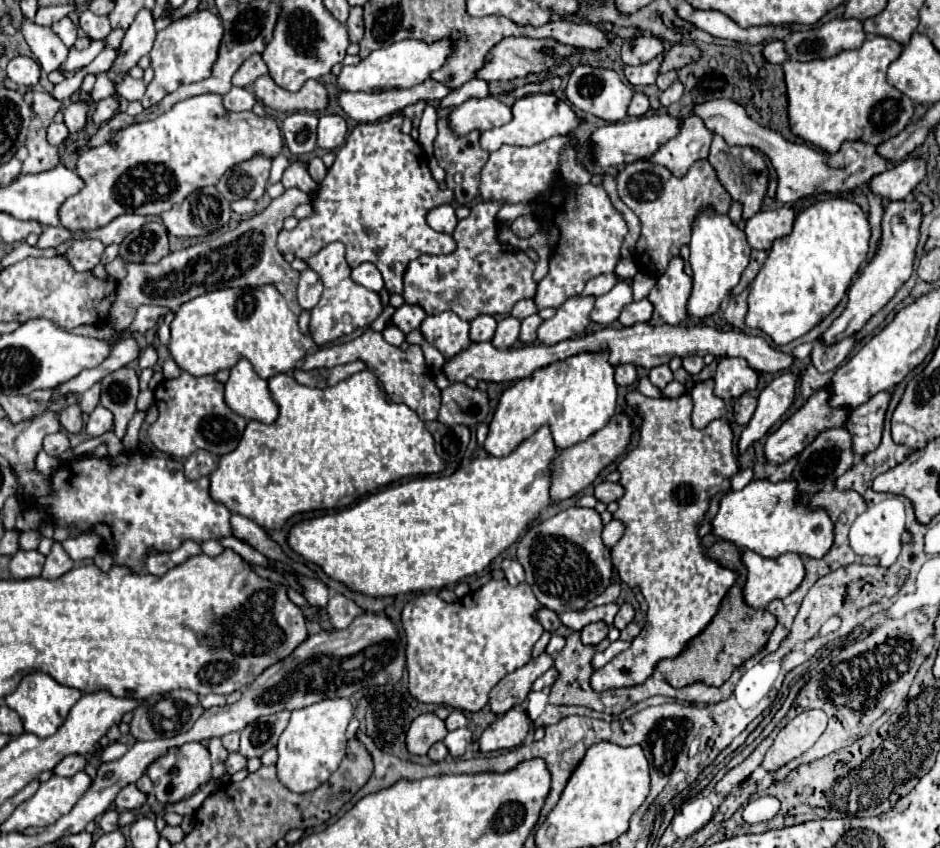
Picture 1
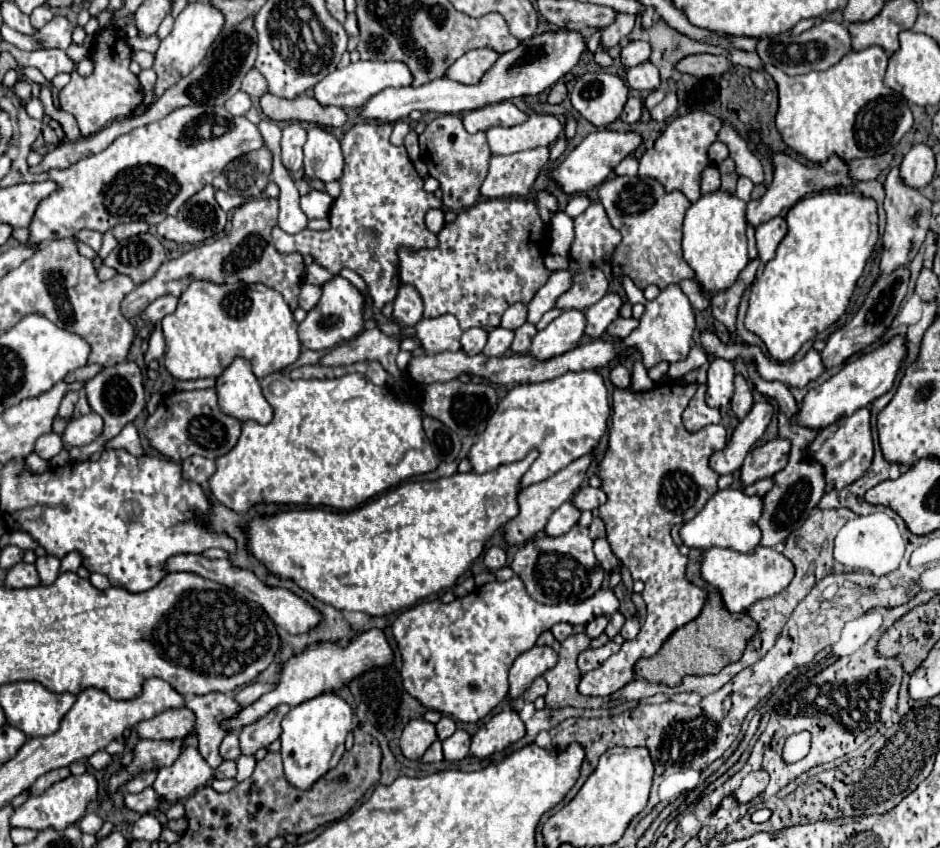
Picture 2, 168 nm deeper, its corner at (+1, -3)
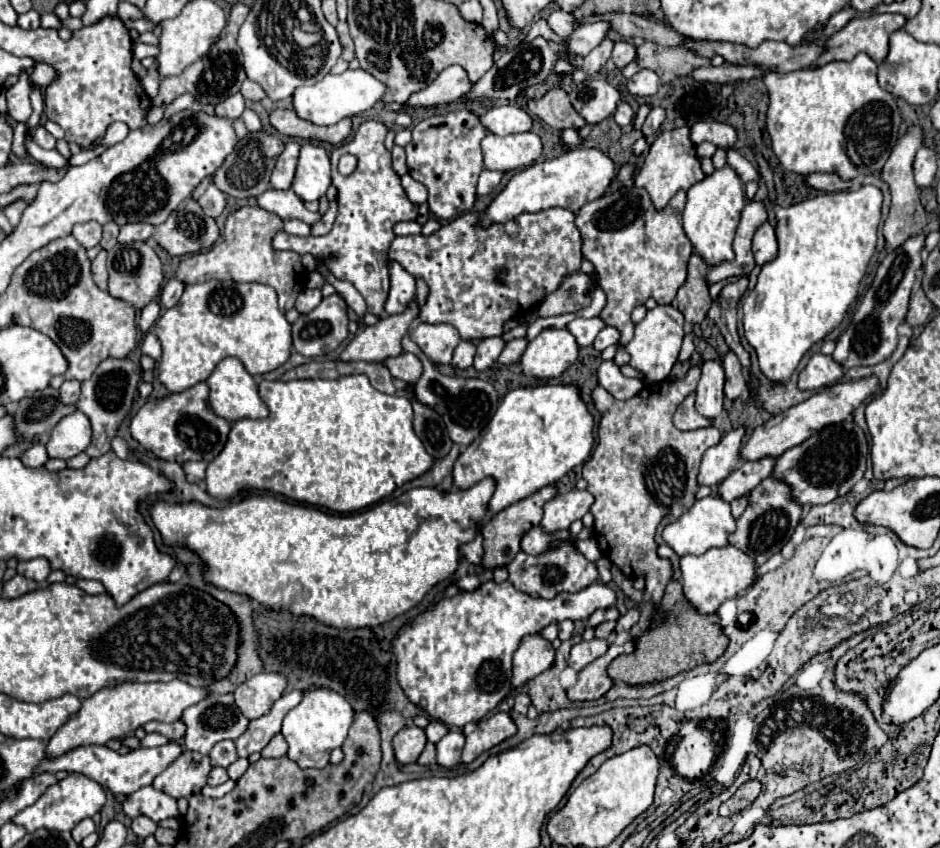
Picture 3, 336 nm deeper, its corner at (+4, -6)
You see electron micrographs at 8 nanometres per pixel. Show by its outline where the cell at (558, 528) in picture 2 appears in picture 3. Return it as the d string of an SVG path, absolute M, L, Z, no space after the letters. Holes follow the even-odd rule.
M541 526L531 528L523 540L521 540L521 550L529 554L541 554L545 552L555 540L565 540L569 536L569 530L557 530L557 532L545 532Z

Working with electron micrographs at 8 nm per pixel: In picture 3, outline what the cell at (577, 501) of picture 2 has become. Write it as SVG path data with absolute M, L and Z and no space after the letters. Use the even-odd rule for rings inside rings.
M571 490L567 494L559 494L545 504L541 526L545 528L545 532L569 528L573 520L583 518L589 512L593 500L593 494L589 494L587 490Z

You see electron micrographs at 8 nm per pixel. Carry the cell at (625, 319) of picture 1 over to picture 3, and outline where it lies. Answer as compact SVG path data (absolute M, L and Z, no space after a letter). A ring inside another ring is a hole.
M605 326L605 328L597 334L593 346L595 346L597 350L605 350L607 346L617 344L617 342L619 342L619 336L621 336L621 334L619 334L617 328L613 328L613 326Z

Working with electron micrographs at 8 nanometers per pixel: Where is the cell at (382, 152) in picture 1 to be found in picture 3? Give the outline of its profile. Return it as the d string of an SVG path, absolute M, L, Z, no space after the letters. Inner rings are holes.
M377 120L363 122L351 136L351 142L335 146L331 152L333 168L333 186L337 188L339 214L333 224L333 230L325 236L293 236L287 232L277 232L273 238L275 250L293 250L297 254L311 254L321 258L329 272L339 280L349 280L367 302L367 312L383 314L387 302L389 286L383 284L385 266L389 264L387 252L391 240L395 238L393 226L403 220L417 220L419 204L411 202L401 186L401 176L391 168L391 152L383 146L387 126ZM343 154L357 156L357 170L351 176L341 176L337 162Z

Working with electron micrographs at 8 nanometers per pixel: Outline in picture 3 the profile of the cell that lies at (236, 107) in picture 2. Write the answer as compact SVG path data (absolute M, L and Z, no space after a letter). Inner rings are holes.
M239 92L215 106L215 114L221 118L229 118L229 120L237 120L243 114L243 110L245 110L245 102Z

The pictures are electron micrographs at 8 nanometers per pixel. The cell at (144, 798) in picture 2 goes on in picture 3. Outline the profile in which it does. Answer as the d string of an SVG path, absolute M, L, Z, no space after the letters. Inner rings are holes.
M145 786L145 788L133 792L131 796L127 796L123 800L123 812L129 818L137 818L143 814L156 823L165 818L171 818L171 816L181 818L177 812L177 800L165 792L155 790L153 786Z

